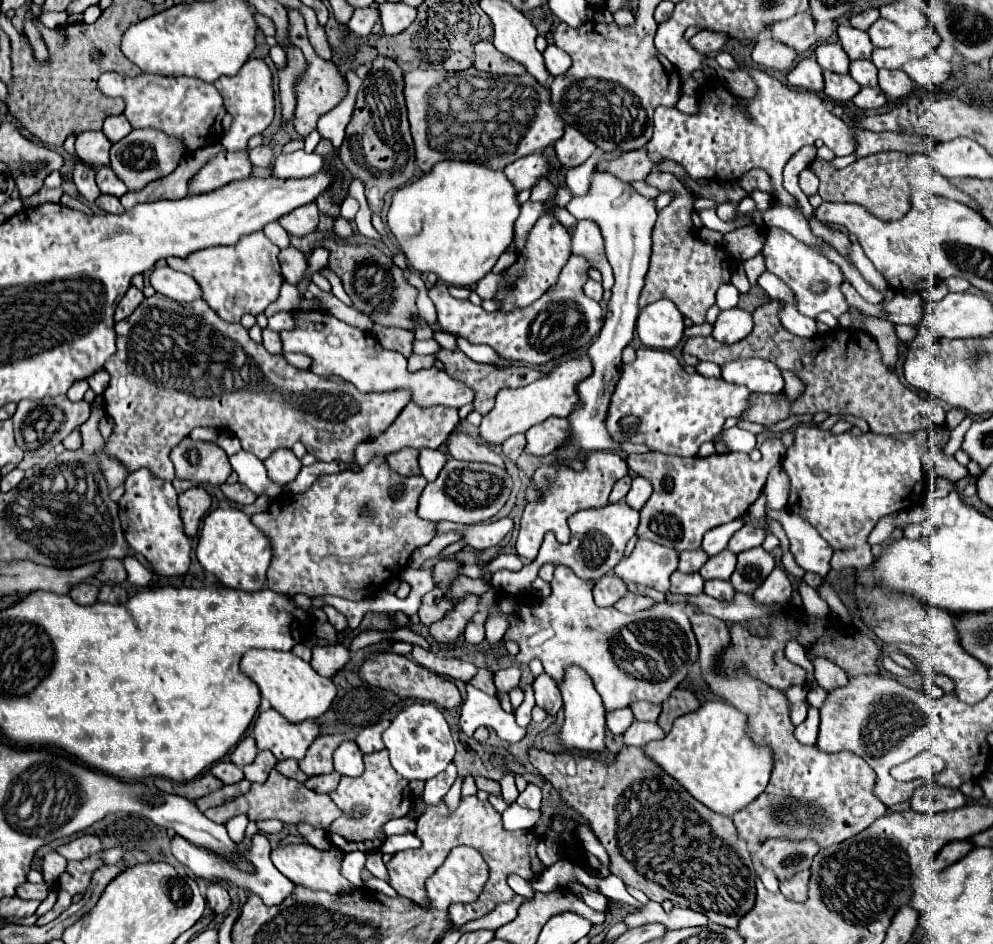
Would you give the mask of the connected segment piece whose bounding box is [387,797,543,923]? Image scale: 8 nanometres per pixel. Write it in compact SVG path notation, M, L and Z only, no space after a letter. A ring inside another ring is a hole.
M461 797L461 803L455 811L449 811L445 801L439 801L433 807L427 807L427 811L417 819L417 831L415 835L423 841L421 849L409 849L393 855L393 859L387 863L389 871L389 885L403 897L413 899L415 903L427 901L425 881L444 862L447 853L457 845L469 845L475 847L485 861L489 863L491 877L479 895L477 901L465 903L465 905L451 905L449 917L453 923L467 923L471 919L479 919L493 911L499 903L509 901L513 897L513 889L507 885L507 877L511 873L521 875L523 879L533 879L541 873L541 861L535 853L539 837L533 831L505 831L501 823L501 813L497 813L489 801L479 801L477 797Z

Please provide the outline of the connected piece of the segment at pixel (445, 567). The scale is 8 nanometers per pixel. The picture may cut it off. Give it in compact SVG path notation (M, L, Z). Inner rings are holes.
M439 561L439 563L435 565L435 579L439 581L437 589L441 589L443 593L449 591L451 583L459 577L459 573L457 573L459 567L461 567L461 565L455 563L455 561Z

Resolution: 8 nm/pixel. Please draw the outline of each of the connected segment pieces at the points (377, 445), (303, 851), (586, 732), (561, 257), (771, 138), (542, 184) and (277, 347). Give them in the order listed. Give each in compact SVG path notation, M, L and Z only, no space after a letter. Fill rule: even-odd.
M409 401L407 407L399 413L399 417L393 421L393 425L381 433L377 439L369 441L369 443L359 443L355 447L355 455L353 455L353 461L363 467L369 463L369 459L373 455L389 455L389 453L395 453L395 451L401 451L403 447L413 447L413 449L437 449L445 439L447 435L457 427L459 423L459 415L457 415L457 409L453 407L441 407L441 405L431 405L431 407L417 407L417 403Z
M283 845L283 847L275 847L271 851L271 861L295 885L303 885L303 887L309 887L315 891L349 893L349 891L353 891L353 885L341 875L341 855L343 853L335 847L329 851L319 851L311 845Z
M567 667L565 679L561 681L559 689L563 695L563 709L565 709L565 723L561 727L561 745L565 749L607 751L603 741L605 739L605 709L587 671L581 671L581 667Z
M541 215L533 225L533 229L529 231L525 247L519 253L516 263L505 271L497 297L493 297L495 301L501 301L499 309L509 313L517 307L527 307L533 301L537 301L557 281L569 255L571 255L571 235L567 233L567 229L553 215Z
M753 69L751 73L759 85L757 99L747 103L753 121L747 121L745 113L739 109L741 99L731 95L723 83L721 89L719 85L705 85L699 97L701 111L697 115L685 115L675 107L657 107L655 133L647 143L647 151L679 163L695 181L731 181L733 177L739 179L747 171L761 167L771 177L773 201L793 207L795 197L783 189L785 163L801 147L813 145L817 139L821 139L837 157L851 155L855 151L855 127L831 115L817 93L781 85L763 71Z
M541 179L533 189L531 189L531 201L547 201L555 197L555 185L549 183L547 179Z
M263 329L263 345L265 345L265 347L271 351L271 353L283 353L279 333L275 333L275 331Z

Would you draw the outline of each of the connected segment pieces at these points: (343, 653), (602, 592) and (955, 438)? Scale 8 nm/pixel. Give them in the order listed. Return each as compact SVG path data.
M313 635L311 641L307 641L305 645L309 645L313 649L313 659L311 659L311 667L319 671L319 675L323 677L333 677L337 671L341 671L349 659L351 659L351 651L345 645L333 645L333 647L317 647L313 643Z
M611 573L605 575L605 577L601 577L599 583L597 583L595 589L593 589L595 603L597 603L599 607L611 607L611 605L617 603L625 593L627 593L625 583L623 583L619 577L611 575Z
M967 417L967 419L963 419L963 423L957 427L957 429L953 429L951 431L951 437L949 437L949 443L945 445L945 453L949 455L949 457L953 457L955 455L955 451L961 447L961 443L963 443L963 435L965 435L965 431L969 429L969 425L971 425L973 421L971 421L971 417Z

